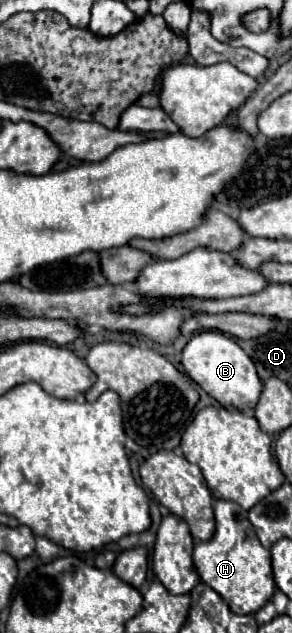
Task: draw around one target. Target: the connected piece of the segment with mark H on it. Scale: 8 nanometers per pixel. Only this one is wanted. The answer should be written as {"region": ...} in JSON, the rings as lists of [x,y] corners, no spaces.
{"region":[[[218,499],[214,501],[216,533],[210,541],[198,541],[194,545],[194,565],[200,579],[214,591],[224,595],[224,601],[238,615],[256,613],[274,595],[274,577],[270,565],[270,551],[264,549],[254,533],[252,523],[244,517],[248,511],[234,501]]]}

